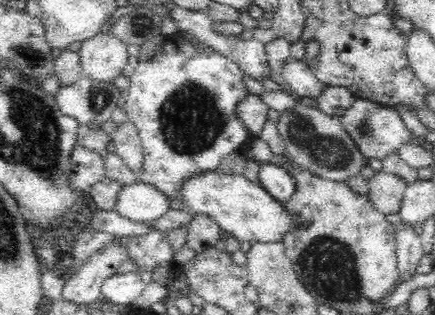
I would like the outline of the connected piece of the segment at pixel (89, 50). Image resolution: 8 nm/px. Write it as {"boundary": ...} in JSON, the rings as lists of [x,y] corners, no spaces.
{"boundary":[[[110,32],[86,39],[78,51],[84,76],[99,83],[118,78],[128,62],[127,48]]]}

